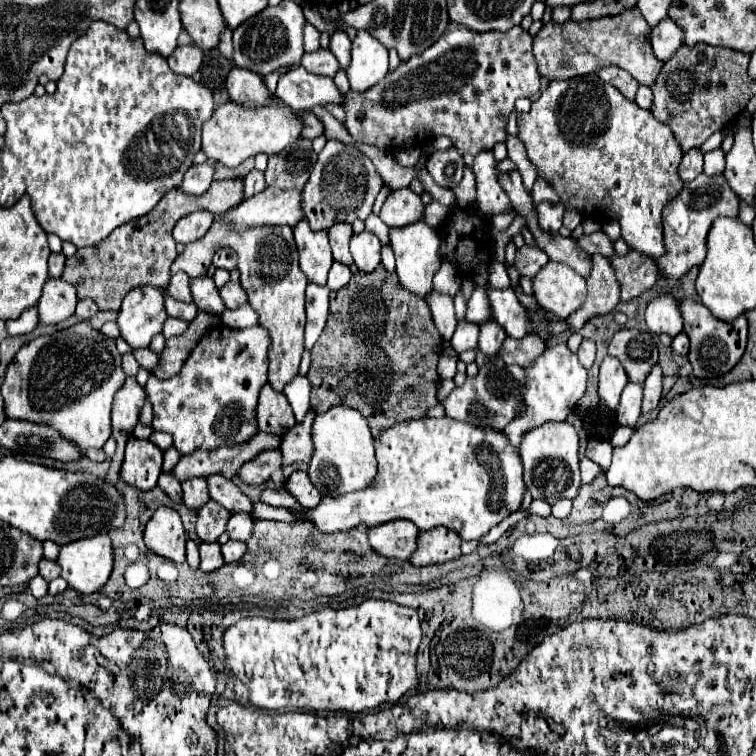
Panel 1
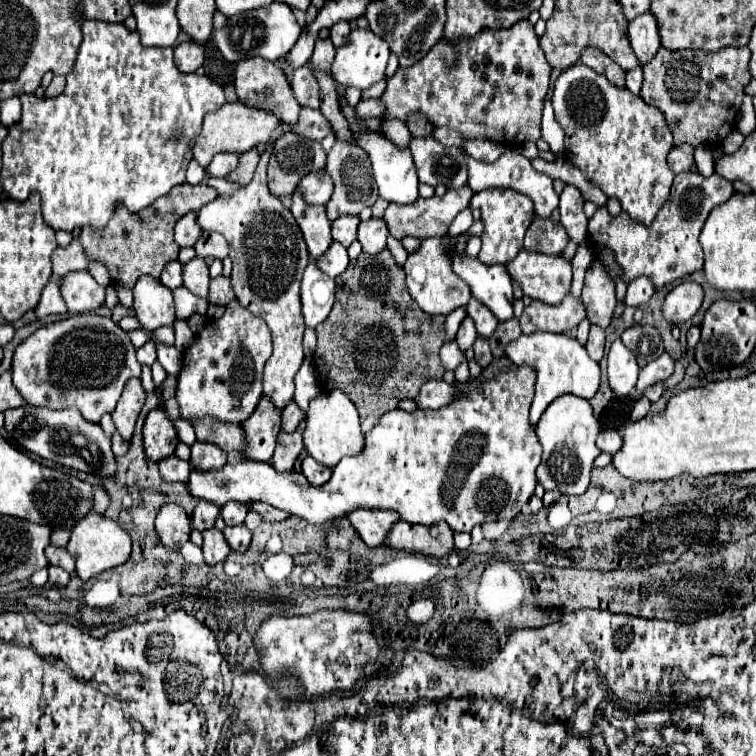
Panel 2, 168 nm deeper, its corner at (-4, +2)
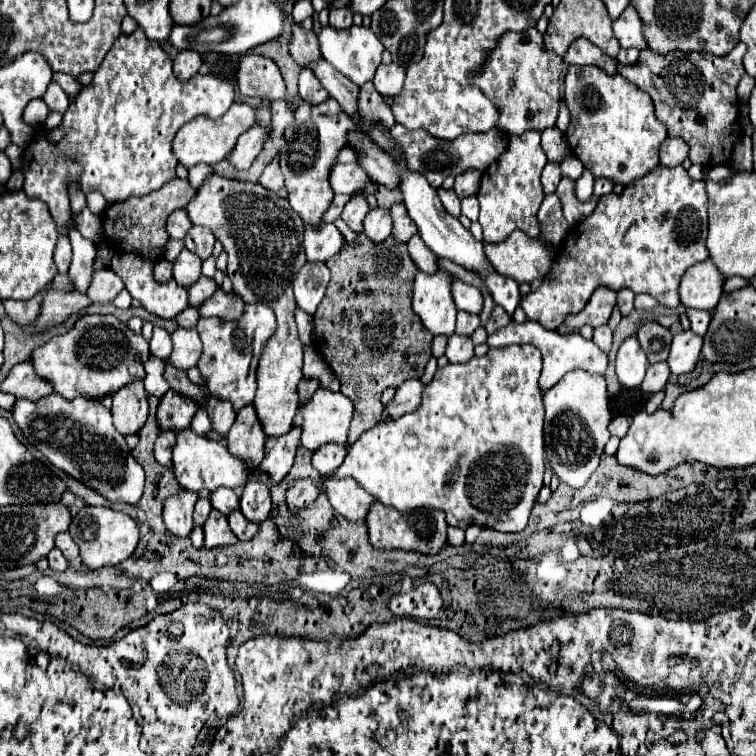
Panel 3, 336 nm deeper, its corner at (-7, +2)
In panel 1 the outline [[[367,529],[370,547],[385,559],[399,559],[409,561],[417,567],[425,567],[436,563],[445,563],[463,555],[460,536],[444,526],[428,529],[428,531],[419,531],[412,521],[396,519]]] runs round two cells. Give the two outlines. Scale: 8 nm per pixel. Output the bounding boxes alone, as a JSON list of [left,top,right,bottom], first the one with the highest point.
[[367,519,419,561],[409,526,463,567]]

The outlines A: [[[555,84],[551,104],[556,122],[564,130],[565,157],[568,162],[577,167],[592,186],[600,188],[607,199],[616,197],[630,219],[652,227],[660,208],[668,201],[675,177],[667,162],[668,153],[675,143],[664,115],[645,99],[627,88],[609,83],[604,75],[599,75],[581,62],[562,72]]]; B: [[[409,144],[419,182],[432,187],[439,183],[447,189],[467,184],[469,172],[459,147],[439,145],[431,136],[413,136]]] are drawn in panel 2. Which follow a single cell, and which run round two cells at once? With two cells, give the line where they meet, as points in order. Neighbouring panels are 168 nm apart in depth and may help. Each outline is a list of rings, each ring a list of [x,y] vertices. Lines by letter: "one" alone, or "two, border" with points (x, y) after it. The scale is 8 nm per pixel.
A: one
B: one

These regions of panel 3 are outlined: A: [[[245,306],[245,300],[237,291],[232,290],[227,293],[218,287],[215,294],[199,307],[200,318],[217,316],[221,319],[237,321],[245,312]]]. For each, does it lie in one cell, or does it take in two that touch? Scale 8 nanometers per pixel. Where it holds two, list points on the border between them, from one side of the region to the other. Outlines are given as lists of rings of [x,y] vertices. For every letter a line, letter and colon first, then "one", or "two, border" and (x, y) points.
A: one

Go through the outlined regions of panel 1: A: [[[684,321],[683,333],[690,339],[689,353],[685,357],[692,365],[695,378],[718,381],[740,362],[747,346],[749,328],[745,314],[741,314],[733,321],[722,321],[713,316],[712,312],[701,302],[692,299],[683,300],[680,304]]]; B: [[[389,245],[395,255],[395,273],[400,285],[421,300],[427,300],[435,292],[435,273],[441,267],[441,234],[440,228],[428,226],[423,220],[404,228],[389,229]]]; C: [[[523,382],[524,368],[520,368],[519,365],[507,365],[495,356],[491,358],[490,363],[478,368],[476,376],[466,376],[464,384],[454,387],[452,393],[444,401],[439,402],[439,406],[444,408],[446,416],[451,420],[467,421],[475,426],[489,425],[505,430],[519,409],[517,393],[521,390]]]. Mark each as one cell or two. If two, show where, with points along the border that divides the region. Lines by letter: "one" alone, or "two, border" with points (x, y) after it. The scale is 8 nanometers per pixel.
A: one
B: one
C: one

